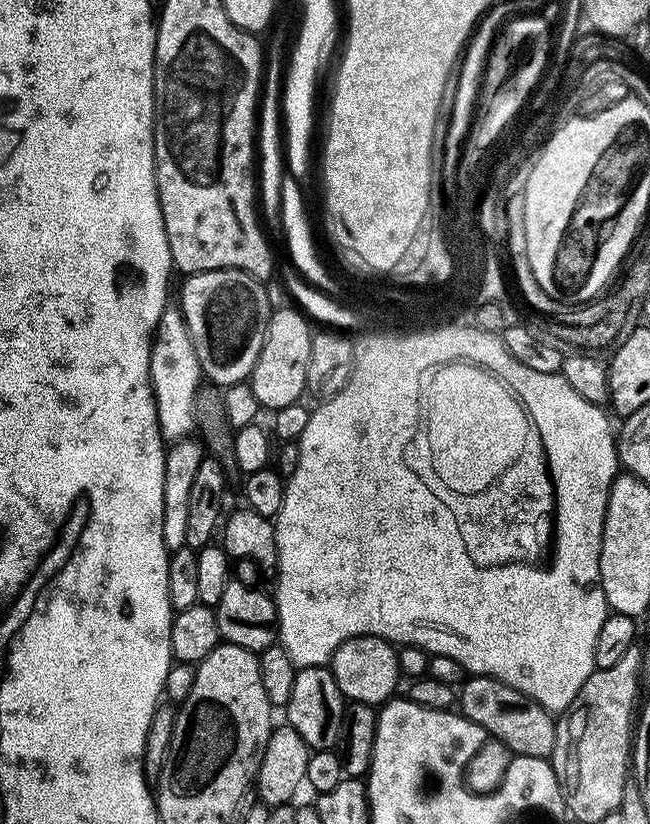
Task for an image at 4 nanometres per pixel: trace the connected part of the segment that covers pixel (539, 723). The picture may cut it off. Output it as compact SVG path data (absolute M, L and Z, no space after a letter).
M480 678L475 683L476 686L463 685L460 690L460 710L465 718L484 727L494 740L519 757L548 760L555 755L557 723L551 713L524 693L499 680Z

